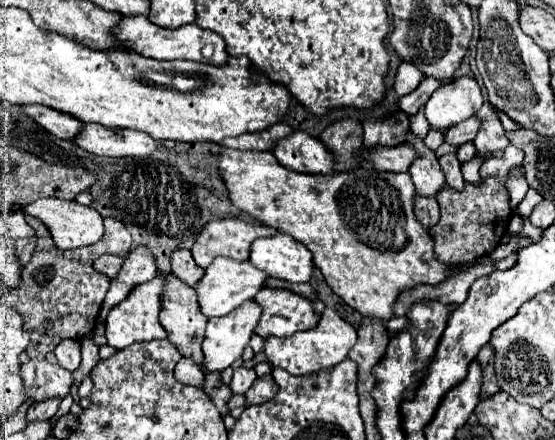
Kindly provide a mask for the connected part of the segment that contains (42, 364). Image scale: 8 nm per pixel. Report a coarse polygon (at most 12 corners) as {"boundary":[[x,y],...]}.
{"boundary":[[46,360],[22,364],[26,398],[34,402],[60,396],[72,374]]}

